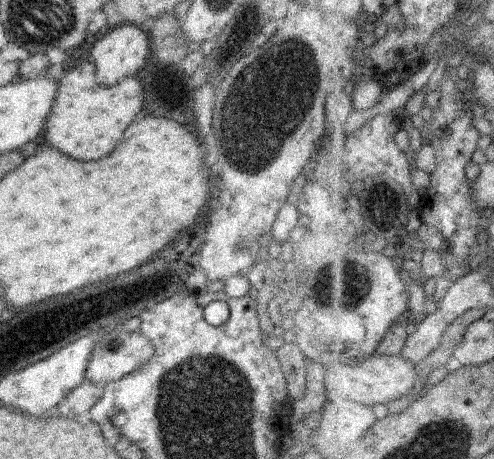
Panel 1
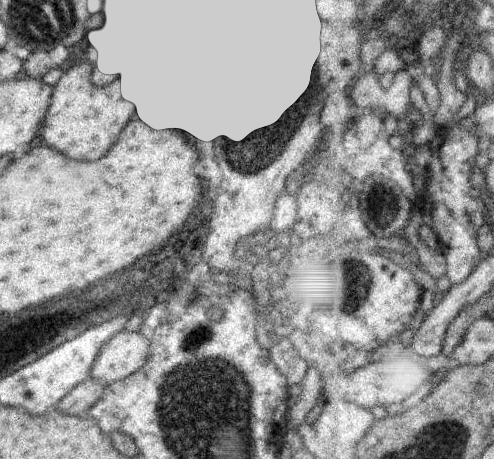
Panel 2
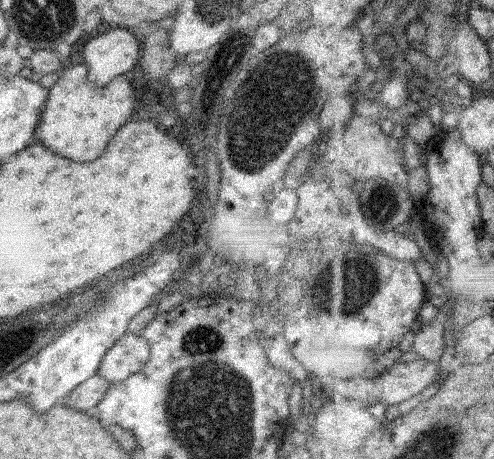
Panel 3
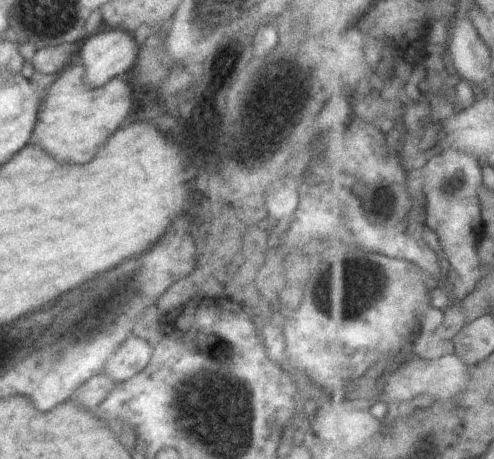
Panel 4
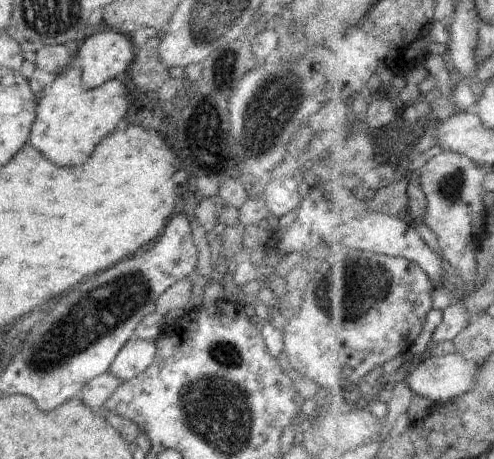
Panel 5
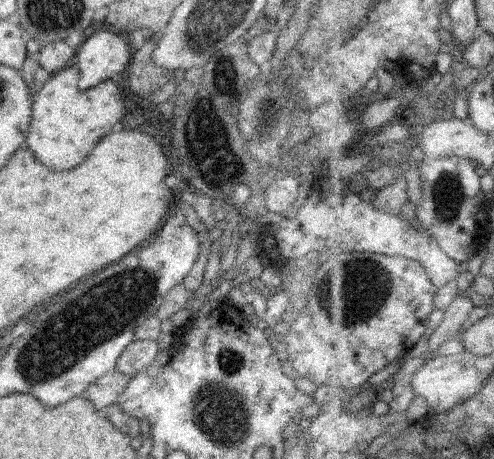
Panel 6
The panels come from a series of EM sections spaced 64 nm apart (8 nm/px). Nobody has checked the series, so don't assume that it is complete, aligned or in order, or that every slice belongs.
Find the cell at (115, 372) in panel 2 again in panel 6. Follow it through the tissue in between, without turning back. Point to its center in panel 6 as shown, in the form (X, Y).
(140, 355)

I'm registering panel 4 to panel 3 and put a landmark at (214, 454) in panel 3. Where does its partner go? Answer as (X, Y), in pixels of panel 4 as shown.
(214, 454)

